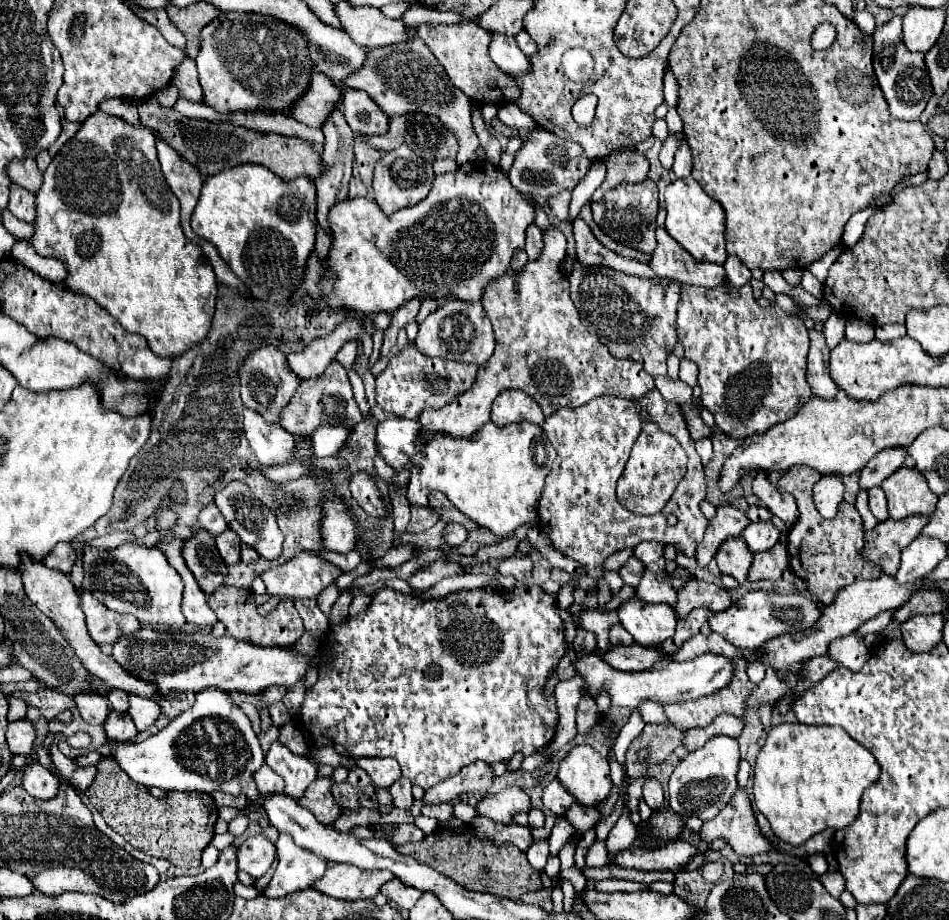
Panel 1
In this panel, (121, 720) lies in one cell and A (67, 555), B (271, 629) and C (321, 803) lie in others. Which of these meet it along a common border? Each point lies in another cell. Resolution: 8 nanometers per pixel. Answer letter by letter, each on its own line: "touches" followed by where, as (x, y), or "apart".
A: apart
B: apart
C: apart

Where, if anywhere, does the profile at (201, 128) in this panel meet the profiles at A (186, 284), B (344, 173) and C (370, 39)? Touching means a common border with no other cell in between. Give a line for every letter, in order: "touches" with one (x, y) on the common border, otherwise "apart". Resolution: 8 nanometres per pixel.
A: touches (149, 127)
B: touches (321, 165)
C: apart

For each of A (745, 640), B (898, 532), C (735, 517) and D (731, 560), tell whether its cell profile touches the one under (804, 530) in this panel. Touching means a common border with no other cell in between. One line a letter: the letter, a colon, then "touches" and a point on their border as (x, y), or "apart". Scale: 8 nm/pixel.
A: touches (813, 598)
B: touches (866, 559)
C: apart
D: apart

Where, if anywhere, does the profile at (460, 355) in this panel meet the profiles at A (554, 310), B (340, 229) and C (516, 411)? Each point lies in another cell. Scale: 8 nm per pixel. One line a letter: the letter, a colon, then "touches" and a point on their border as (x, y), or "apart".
A: touches (492, 330)
B: touches (462, 300)
C: apart

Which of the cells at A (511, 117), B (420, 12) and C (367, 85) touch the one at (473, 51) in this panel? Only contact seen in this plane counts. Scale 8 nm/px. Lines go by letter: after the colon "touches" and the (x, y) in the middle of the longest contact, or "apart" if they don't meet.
A: touches (505, 102)
B: touches (441, 23)
C: touches (443, 67)

